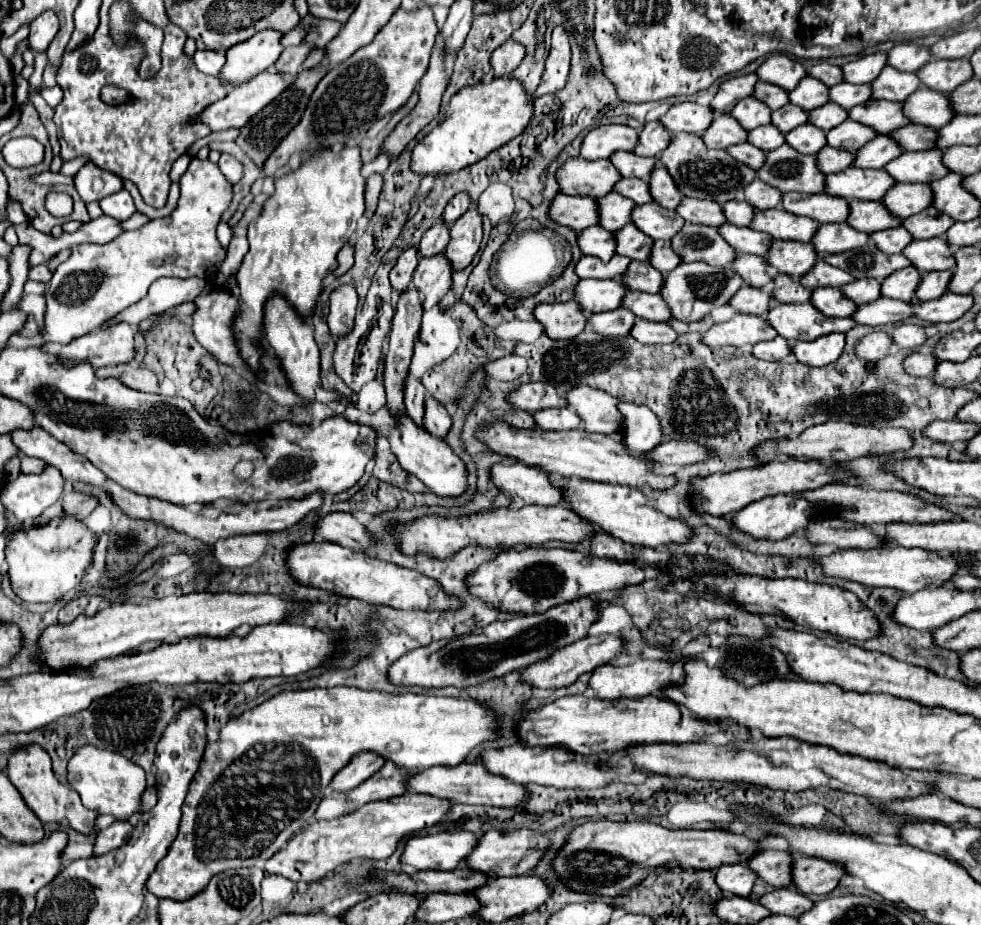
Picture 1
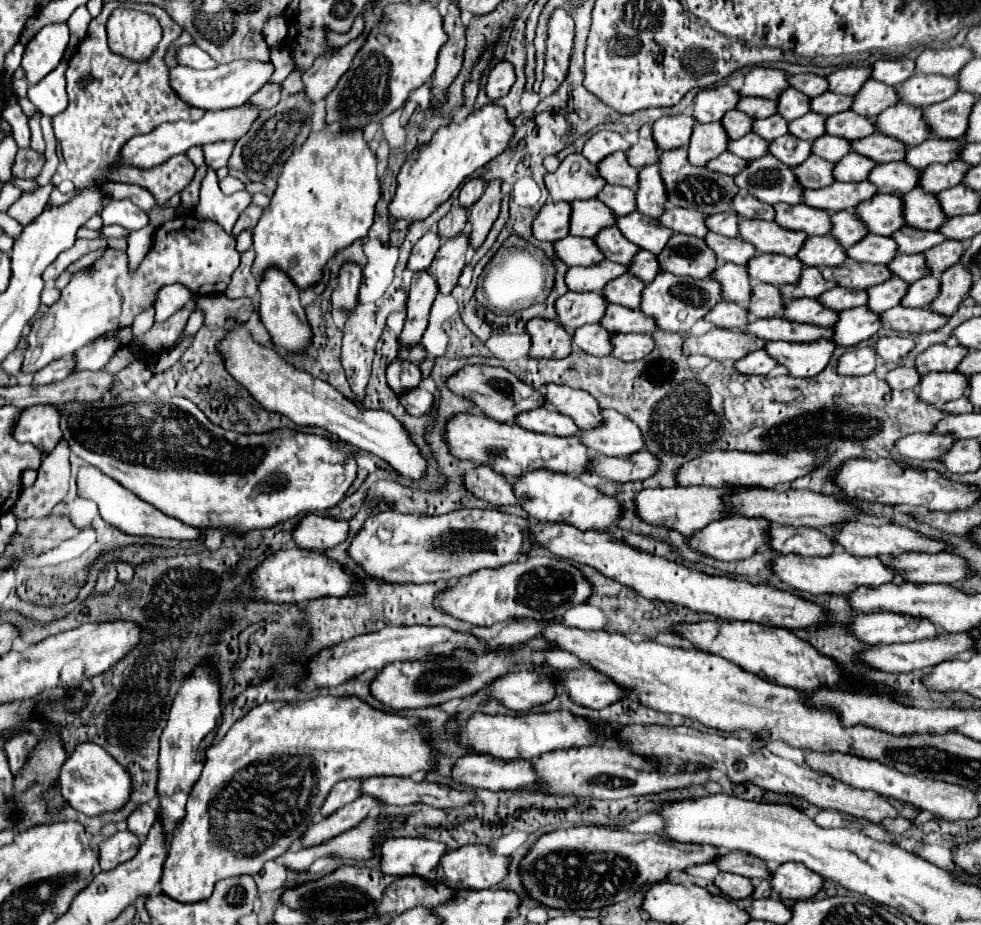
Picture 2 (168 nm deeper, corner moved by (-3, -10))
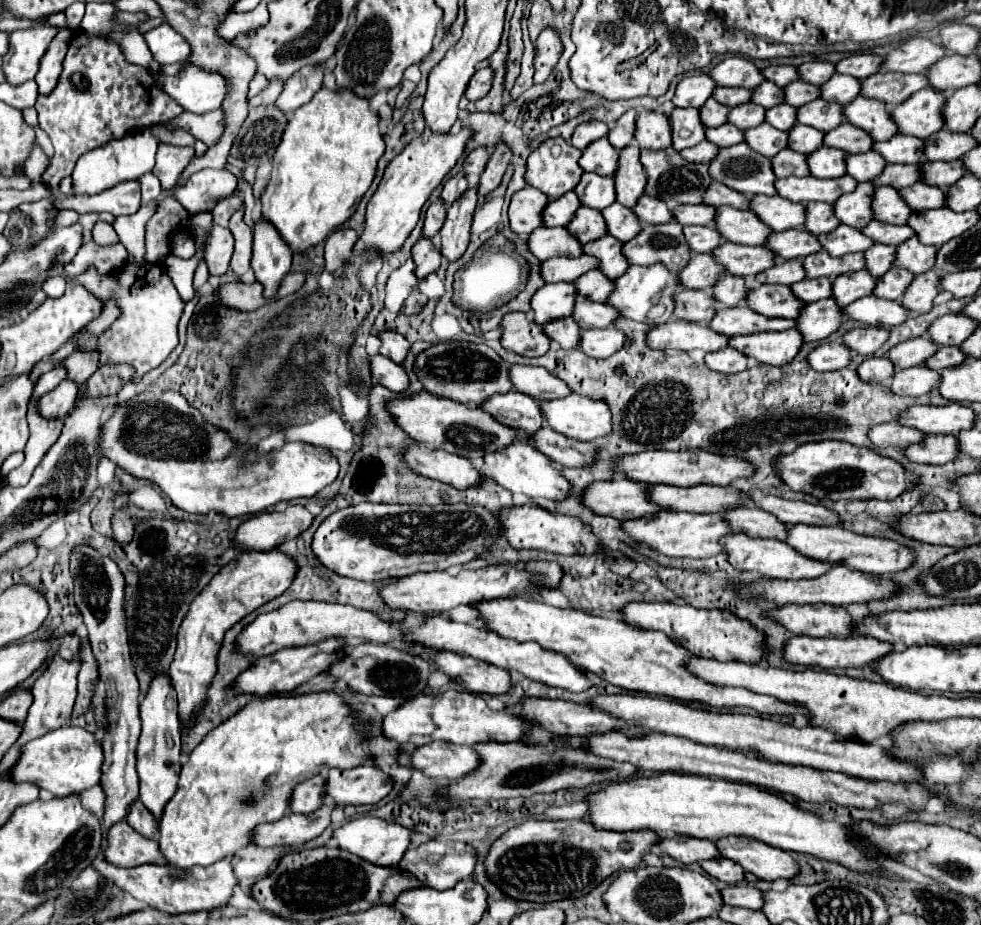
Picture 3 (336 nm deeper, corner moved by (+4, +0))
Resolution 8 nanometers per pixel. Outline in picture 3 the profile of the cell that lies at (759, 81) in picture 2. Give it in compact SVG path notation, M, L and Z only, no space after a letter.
M730 56L724 62L720 62L710 76L716 80L718 86L742 86L754 90L764 82L762 70L758 70L750 60L740 58L740 56Z

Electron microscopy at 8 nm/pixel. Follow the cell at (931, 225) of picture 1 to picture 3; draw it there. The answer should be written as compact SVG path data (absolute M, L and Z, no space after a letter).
M872 220L872 224L868 224L862 232L868 238L872 238L874 242L890 244L890 246L900 246L904 240L916 236L916 232L912 232L912 228L908 224L896 226L896 224L884 224L880 220Z

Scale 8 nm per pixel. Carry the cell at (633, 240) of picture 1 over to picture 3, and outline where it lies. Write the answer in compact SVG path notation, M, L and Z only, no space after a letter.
M582 206L566 228L572 234L576 234L576 238L582 244L600 240L600 238L604 238L608 234L608 228L606 228L606 222L604 222L602 214L598 210L594 210L594 208L588 208L588 206Z

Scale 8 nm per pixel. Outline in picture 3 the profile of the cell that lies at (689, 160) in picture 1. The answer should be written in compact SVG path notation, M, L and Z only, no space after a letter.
M672 146L664 148L664 150L642 150L640 160L642 160L646 176L648 176L646 194L664 200L670 208L680 206L680 204L702 204L704 192L714 182L708 172L708 166L684 160Z

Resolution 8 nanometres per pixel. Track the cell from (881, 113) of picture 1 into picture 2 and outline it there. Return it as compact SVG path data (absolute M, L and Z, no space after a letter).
M845 110L839 114L831 114L825 118L825 134L839 136L839 138L865 138L875 132L873 120L867 116L859 116L853 110Z

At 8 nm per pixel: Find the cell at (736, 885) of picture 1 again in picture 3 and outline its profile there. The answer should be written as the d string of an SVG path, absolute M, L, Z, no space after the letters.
M712 858L712 860L702 860L700 866L706 870L706 874L726 884L740 884L744 880L744 870L740 868L740 864L732 860Z

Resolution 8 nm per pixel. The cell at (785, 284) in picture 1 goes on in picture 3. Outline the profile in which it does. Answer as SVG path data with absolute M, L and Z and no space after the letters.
M726 274L720 278L720 284L716 284L714 288L714 296L722 306L740 306L746 302L746 296L750 292L750 286L744 282L744 278L740 276L732 276Z

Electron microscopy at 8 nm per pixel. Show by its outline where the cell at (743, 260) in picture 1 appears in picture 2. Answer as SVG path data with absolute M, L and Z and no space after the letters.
M731 262L719 264L711 276L711 280L719 282L723 286L723 298L731 300L739 306L747 306L751 298L751 284L749 284L749 274L745 266L735 266Z

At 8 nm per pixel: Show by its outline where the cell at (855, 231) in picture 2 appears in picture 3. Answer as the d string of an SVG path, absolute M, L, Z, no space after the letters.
M812 202L812 204L806 206L804 228L808 228L808 232L828 234L838 226L840 226L840 220L834 216L834 206L832 204Z

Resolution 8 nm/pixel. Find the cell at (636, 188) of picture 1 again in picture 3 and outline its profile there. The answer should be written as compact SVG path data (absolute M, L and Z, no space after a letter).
M586 172L580 180L580 184L576 186L576 194L580 196L584 206L596 208L596 210L604 210L616 202L614 180L600 176L600 174Z

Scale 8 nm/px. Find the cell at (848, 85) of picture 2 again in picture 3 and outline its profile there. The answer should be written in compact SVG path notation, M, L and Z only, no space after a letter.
M808 62L808 64L802 64L798 66L800 70L800 78L808 84L814 84L814 86L822 86L824 82L828 82L832 78L832 74L836 74L836 64L832 62Z

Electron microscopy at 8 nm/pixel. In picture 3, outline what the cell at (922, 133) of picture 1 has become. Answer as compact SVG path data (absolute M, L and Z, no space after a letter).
M844 122L832 132L826 132L824 146L842 148L850 154L860 154L860 152L870 152L874 146L874 140L872 136L868 136L868 132L860 132L860 128L856 128L854 124Z

